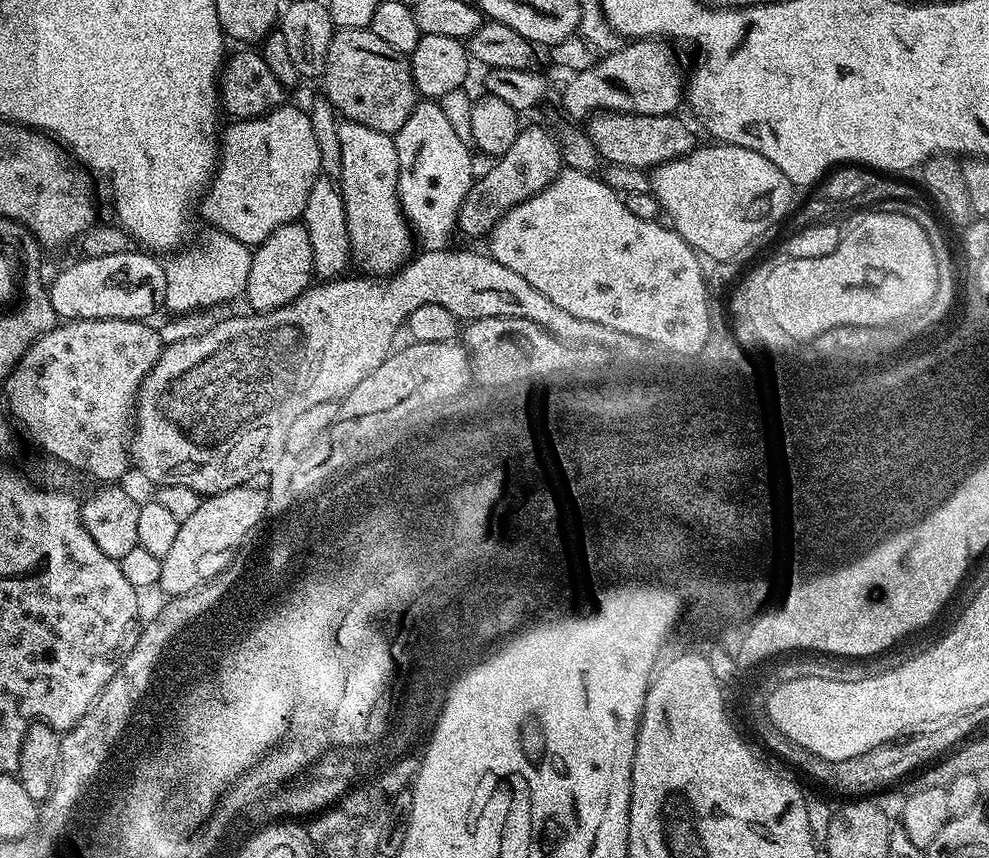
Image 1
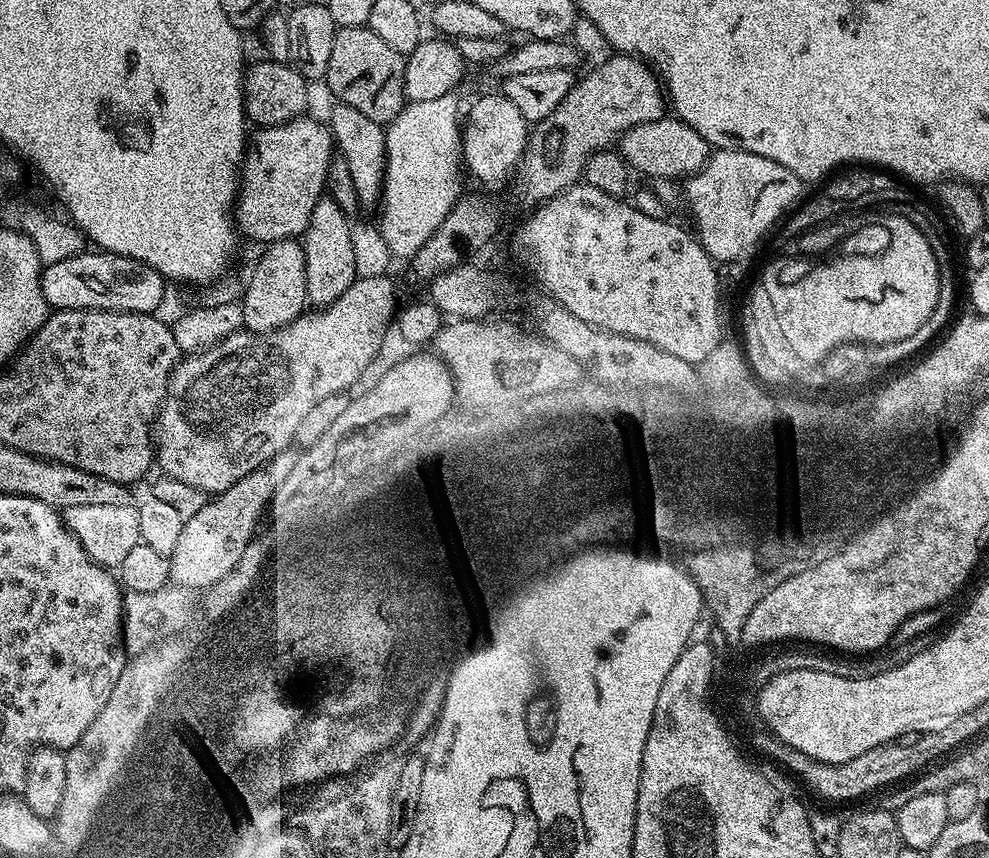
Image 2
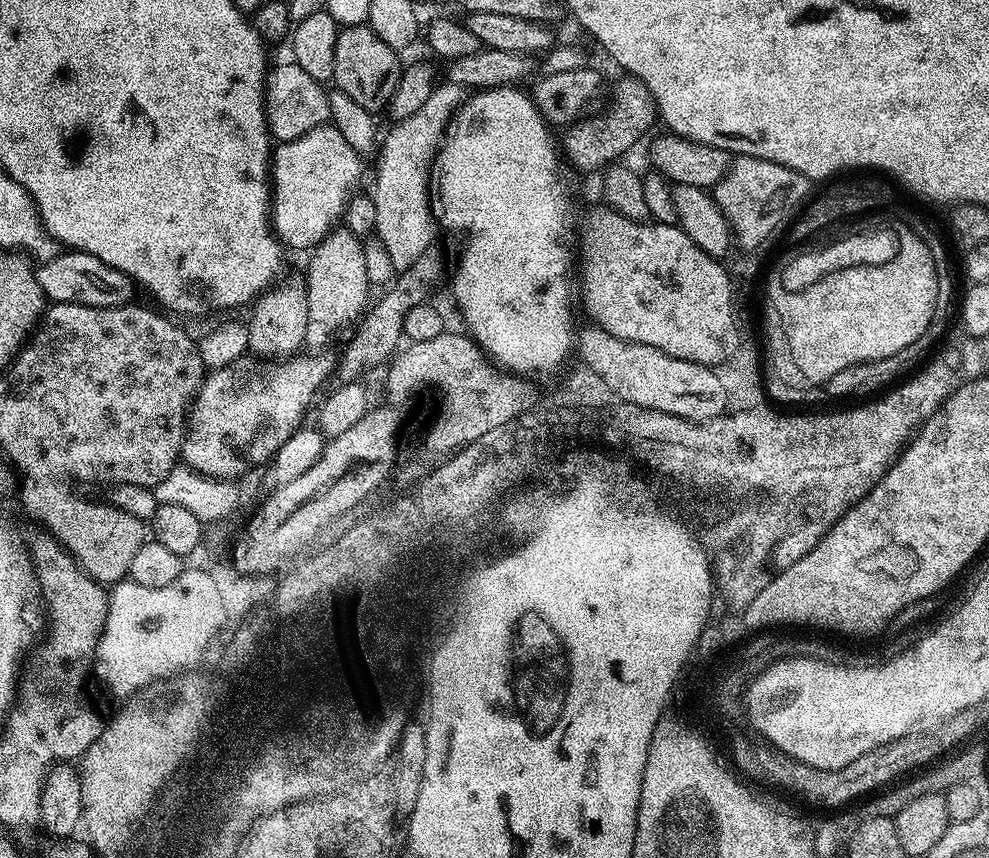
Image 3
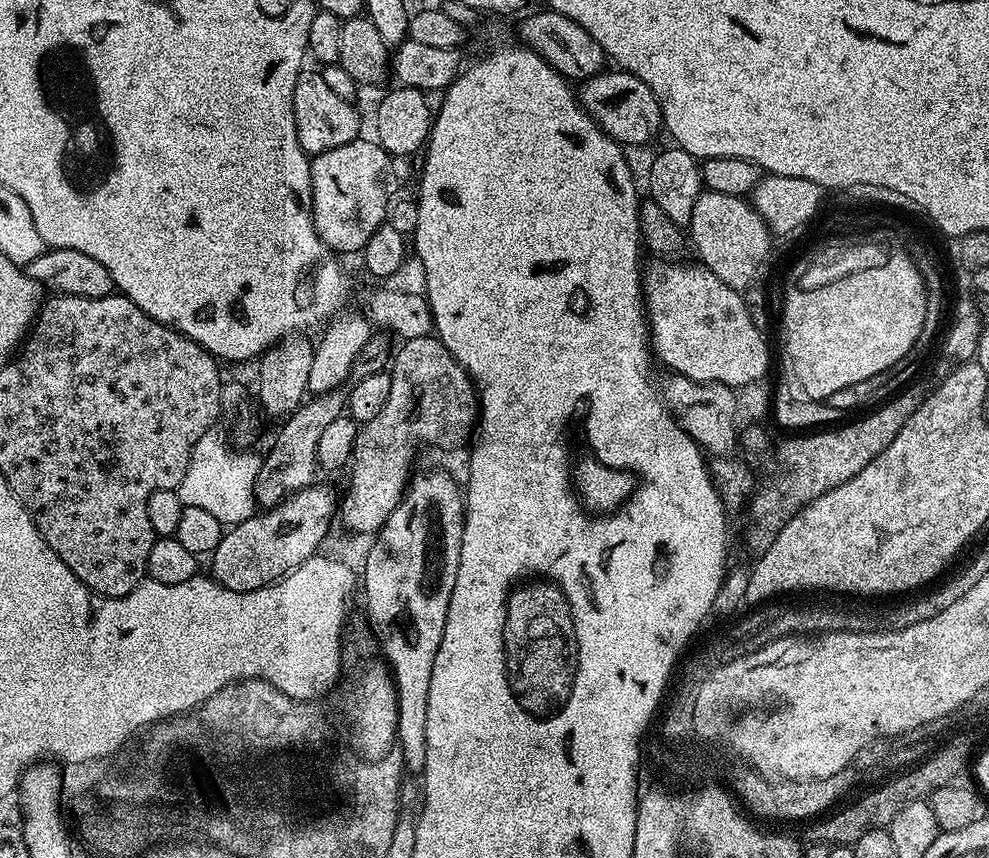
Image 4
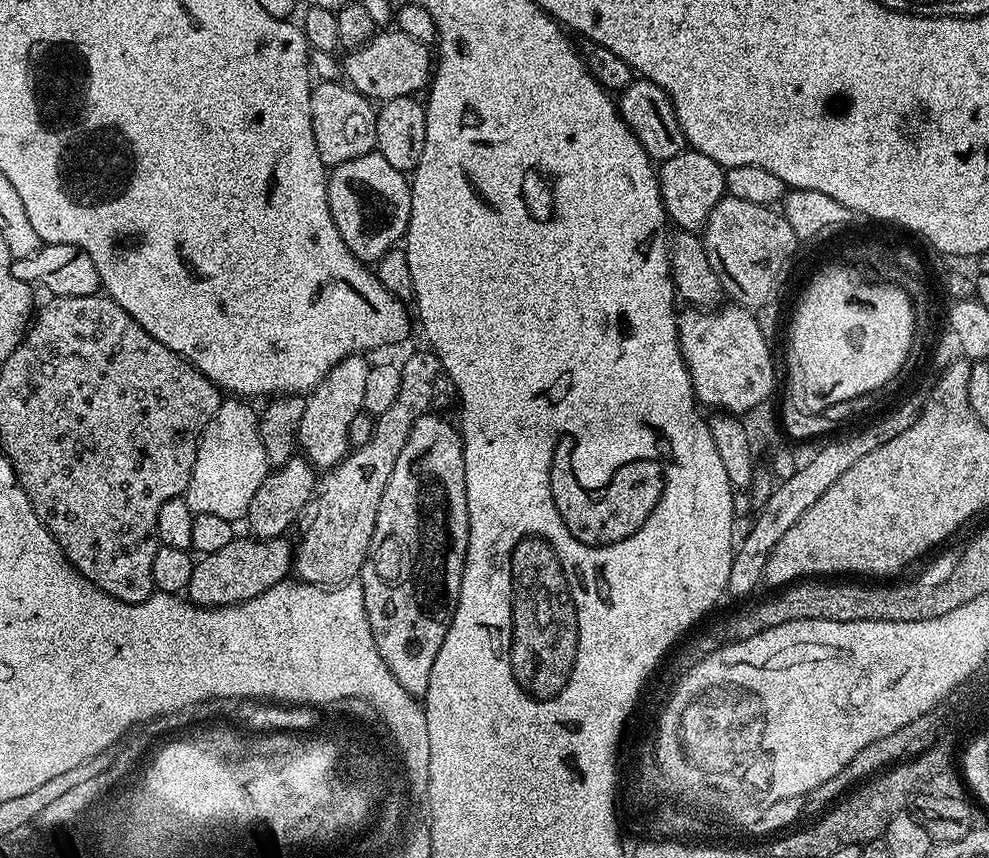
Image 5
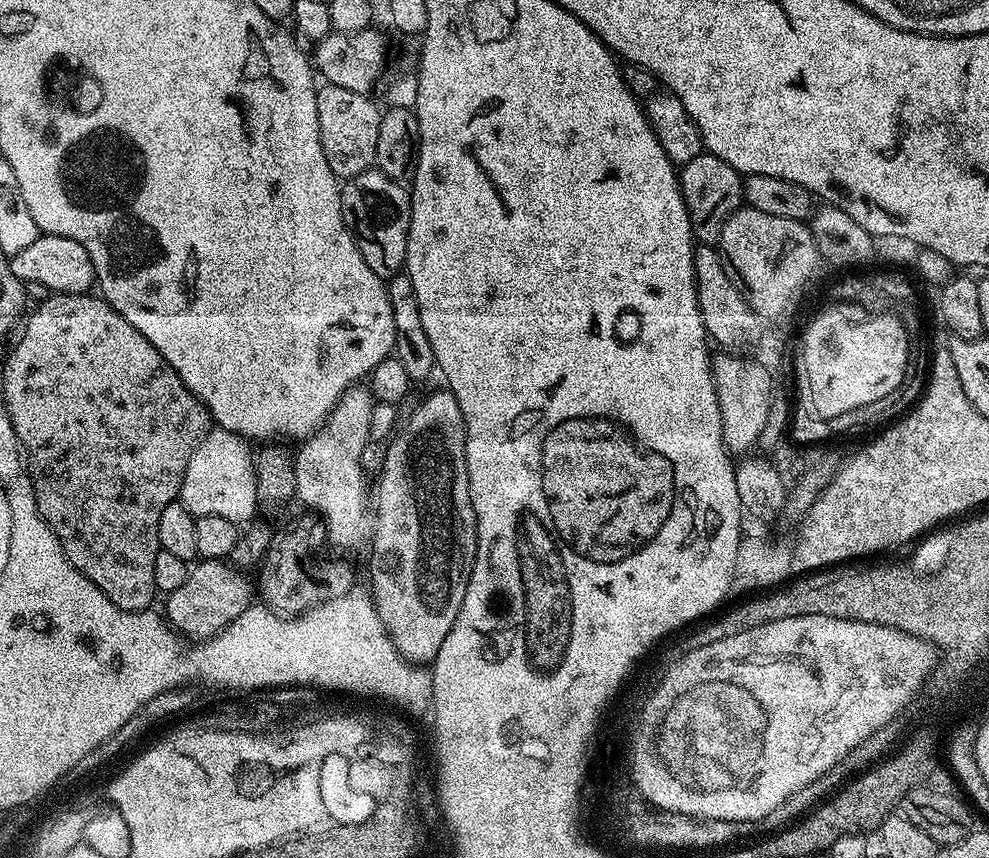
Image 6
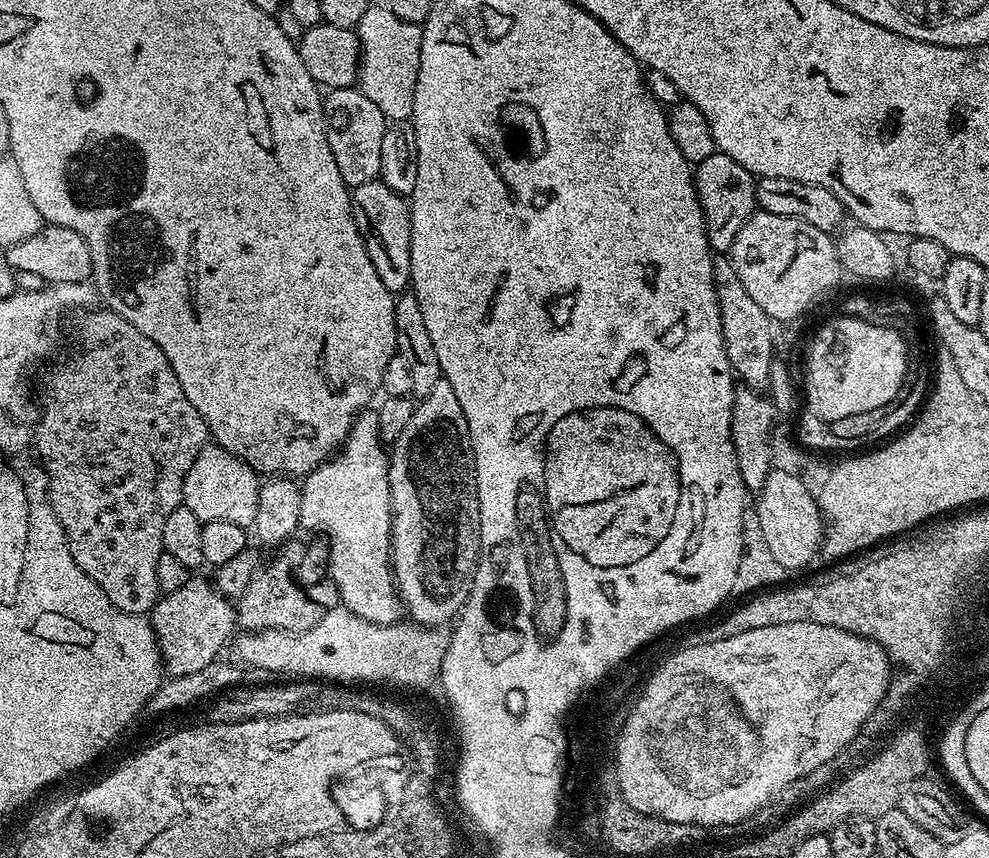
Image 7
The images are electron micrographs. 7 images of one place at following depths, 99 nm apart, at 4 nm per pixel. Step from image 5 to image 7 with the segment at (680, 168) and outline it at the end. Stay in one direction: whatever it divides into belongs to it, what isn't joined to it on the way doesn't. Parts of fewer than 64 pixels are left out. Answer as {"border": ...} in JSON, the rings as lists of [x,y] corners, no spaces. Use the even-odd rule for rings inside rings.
{"border":[[[717,151],[706,158],[706,162],[695,165],[694,179],[696,181],[696,197],[702,206],[704,229],[708,235],[708,244],[713,253],[731,253],[734,238],[738,238],[738,230],[750,219],[756,207],[756,181],[746,166],[738,166],[734,158],[725,152]]]}

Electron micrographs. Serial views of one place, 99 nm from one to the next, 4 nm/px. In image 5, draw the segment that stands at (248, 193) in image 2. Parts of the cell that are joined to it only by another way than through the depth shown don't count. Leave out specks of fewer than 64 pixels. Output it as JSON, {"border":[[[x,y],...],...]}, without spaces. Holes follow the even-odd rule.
{"border":[[[378,151],[335,165],[328,173],[328,201],[342,242],[358,259],[375,262],[403,241],[408,231],[412,189],[410,180]]]}

